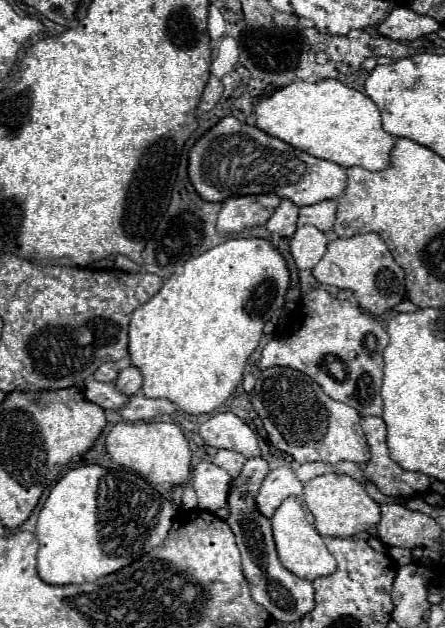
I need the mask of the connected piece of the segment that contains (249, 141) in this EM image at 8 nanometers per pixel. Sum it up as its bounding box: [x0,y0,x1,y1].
[187,115,347,207]

